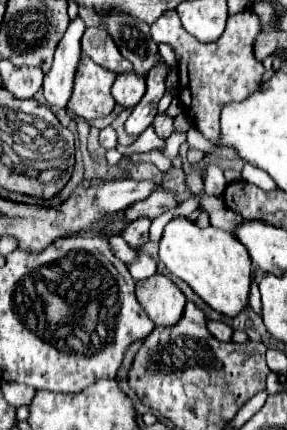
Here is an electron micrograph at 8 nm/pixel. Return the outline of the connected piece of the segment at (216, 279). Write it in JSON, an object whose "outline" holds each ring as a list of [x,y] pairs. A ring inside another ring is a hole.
{"outline":[[[175,218],[165,226],[159,260],[167,266],[167,270],[181,280],[185,280],[197,296],[201,296],[213,310],[221,312],[227,318],[235,318],[249,300],[251,286],[251,258],[247,248],[235,240],[231,232],[219,228],[201,230],[197,224],[187,218]]]}

